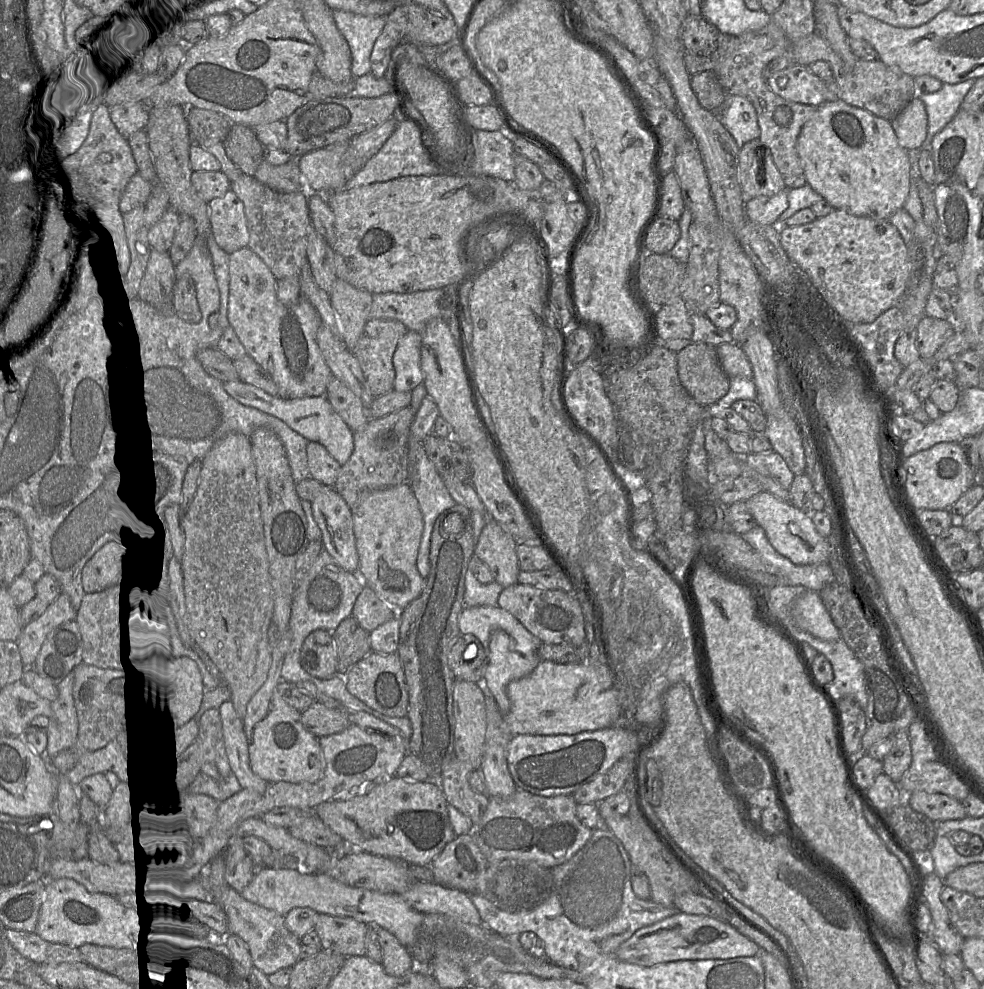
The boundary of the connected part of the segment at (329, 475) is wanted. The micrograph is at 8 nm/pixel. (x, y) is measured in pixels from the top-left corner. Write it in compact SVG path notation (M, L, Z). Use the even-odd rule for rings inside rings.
M309 441L307 445L308 467L311 477L327 486L334 486L341 465L318 442Z

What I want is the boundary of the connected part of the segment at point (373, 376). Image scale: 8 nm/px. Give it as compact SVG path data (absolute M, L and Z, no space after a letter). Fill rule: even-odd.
M371 319L365 325L363 334L354 349L354 355L359 362L370 392L375 398L394 391L396 374L393 355L399 340L407 331L408 328L397 320Z

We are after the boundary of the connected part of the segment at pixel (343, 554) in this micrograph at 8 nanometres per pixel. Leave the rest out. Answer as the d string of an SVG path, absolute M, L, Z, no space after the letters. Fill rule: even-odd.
M334 488L316 496L311 506L322 534L323 548L344 570L357 573L359 558L351 508Z

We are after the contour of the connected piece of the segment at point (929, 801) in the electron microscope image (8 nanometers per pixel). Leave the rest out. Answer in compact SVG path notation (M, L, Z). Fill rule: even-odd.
M924 791L906 794L911 808L935 823L947 820L961 820L968 816L961 801L945 794Z

